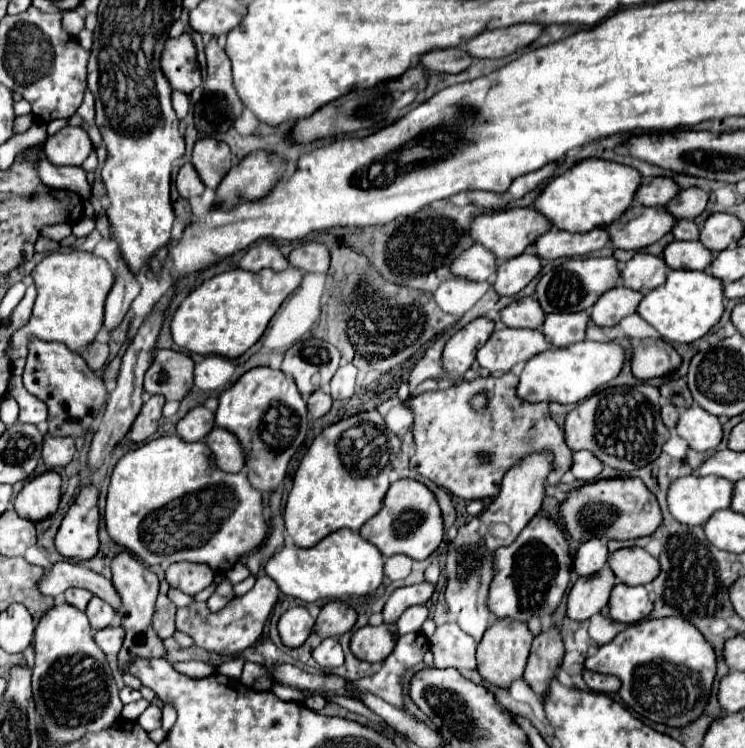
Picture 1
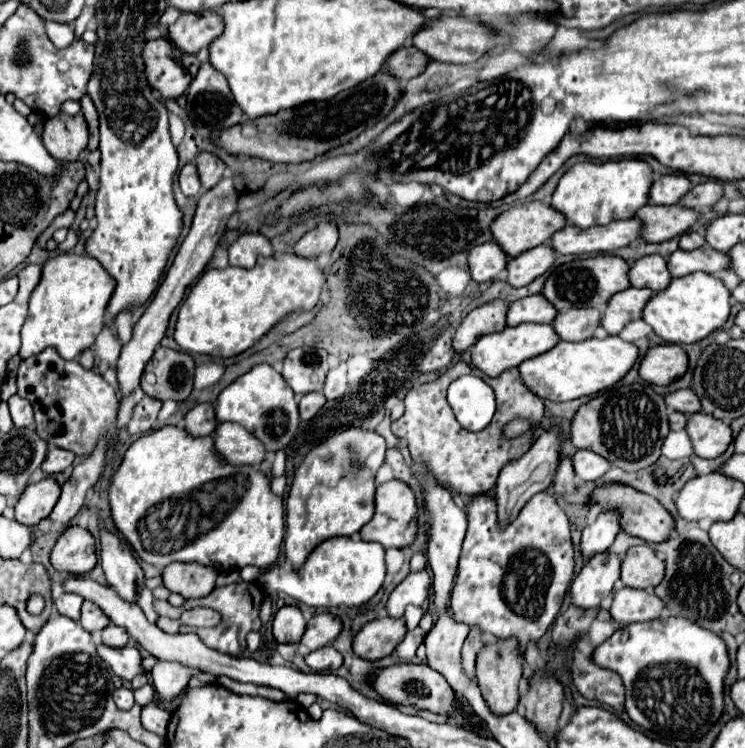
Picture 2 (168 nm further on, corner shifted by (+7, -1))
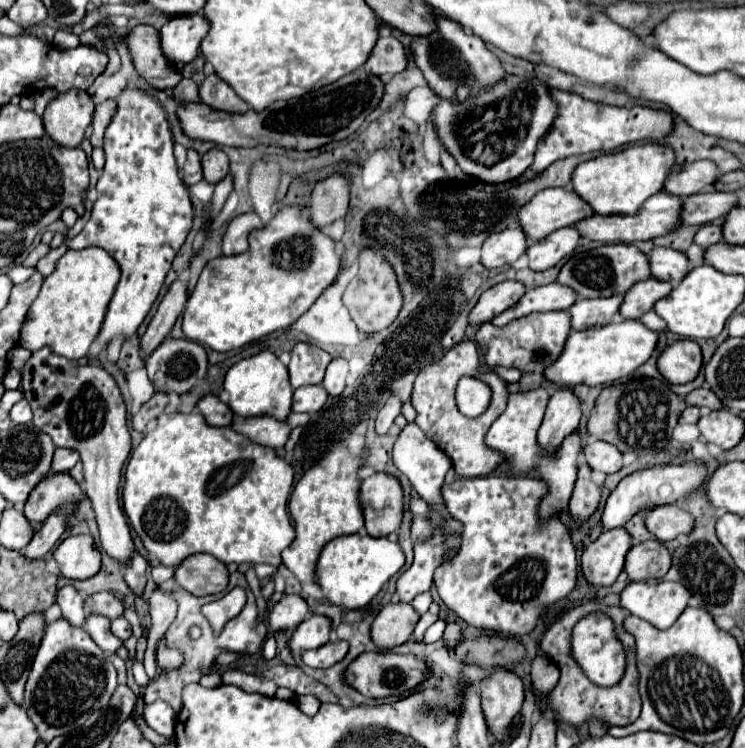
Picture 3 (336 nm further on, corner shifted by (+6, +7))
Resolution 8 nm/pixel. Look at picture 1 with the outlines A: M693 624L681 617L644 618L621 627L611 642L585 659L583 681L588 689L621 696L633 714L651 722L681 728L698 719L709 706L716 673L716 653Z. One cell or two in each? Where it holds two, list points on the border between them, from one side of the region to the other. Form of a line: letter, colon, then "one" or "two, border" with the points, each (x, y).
A: two, border (584, 669), (613, 675), (619, 681), (618, 691)

